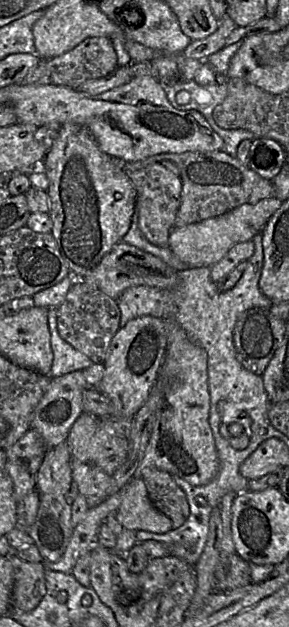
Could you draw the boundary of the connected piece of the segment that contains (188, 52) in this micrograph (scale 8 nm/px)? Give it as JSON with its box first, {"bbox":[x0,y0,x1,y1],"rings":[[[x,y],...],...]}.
{"bbox":[182,16,236,60],"rings":[[[227,16],[224,17],[220,20],[219,27],[213,34],[204,39],[192,40],[183,50],[182,55],[186,58],[205,60],[227,45],[229,35],[236,27],[233,20]]]}

